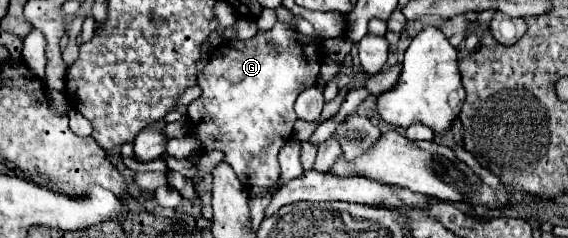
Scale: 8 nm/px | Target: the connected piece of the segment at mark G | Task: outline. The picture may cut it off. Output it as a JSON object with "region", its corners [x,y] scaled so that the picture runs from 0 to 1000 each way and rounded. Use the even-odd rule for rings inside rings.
{"region":[[[488,88],[481,122],[456,130],[435,172],[396,172],[368,239],[364,282],[350,315],[357,399],[333,441],[333,542],[357,592],[354,634],[386,626],[410,702],[421,761],[435,786],[477,786],[491,752],[491,626],[516,576],[523,483],[516,433],[540,357],[558,357],[569,256],[569,155],[540,155],[505,97]]]}

